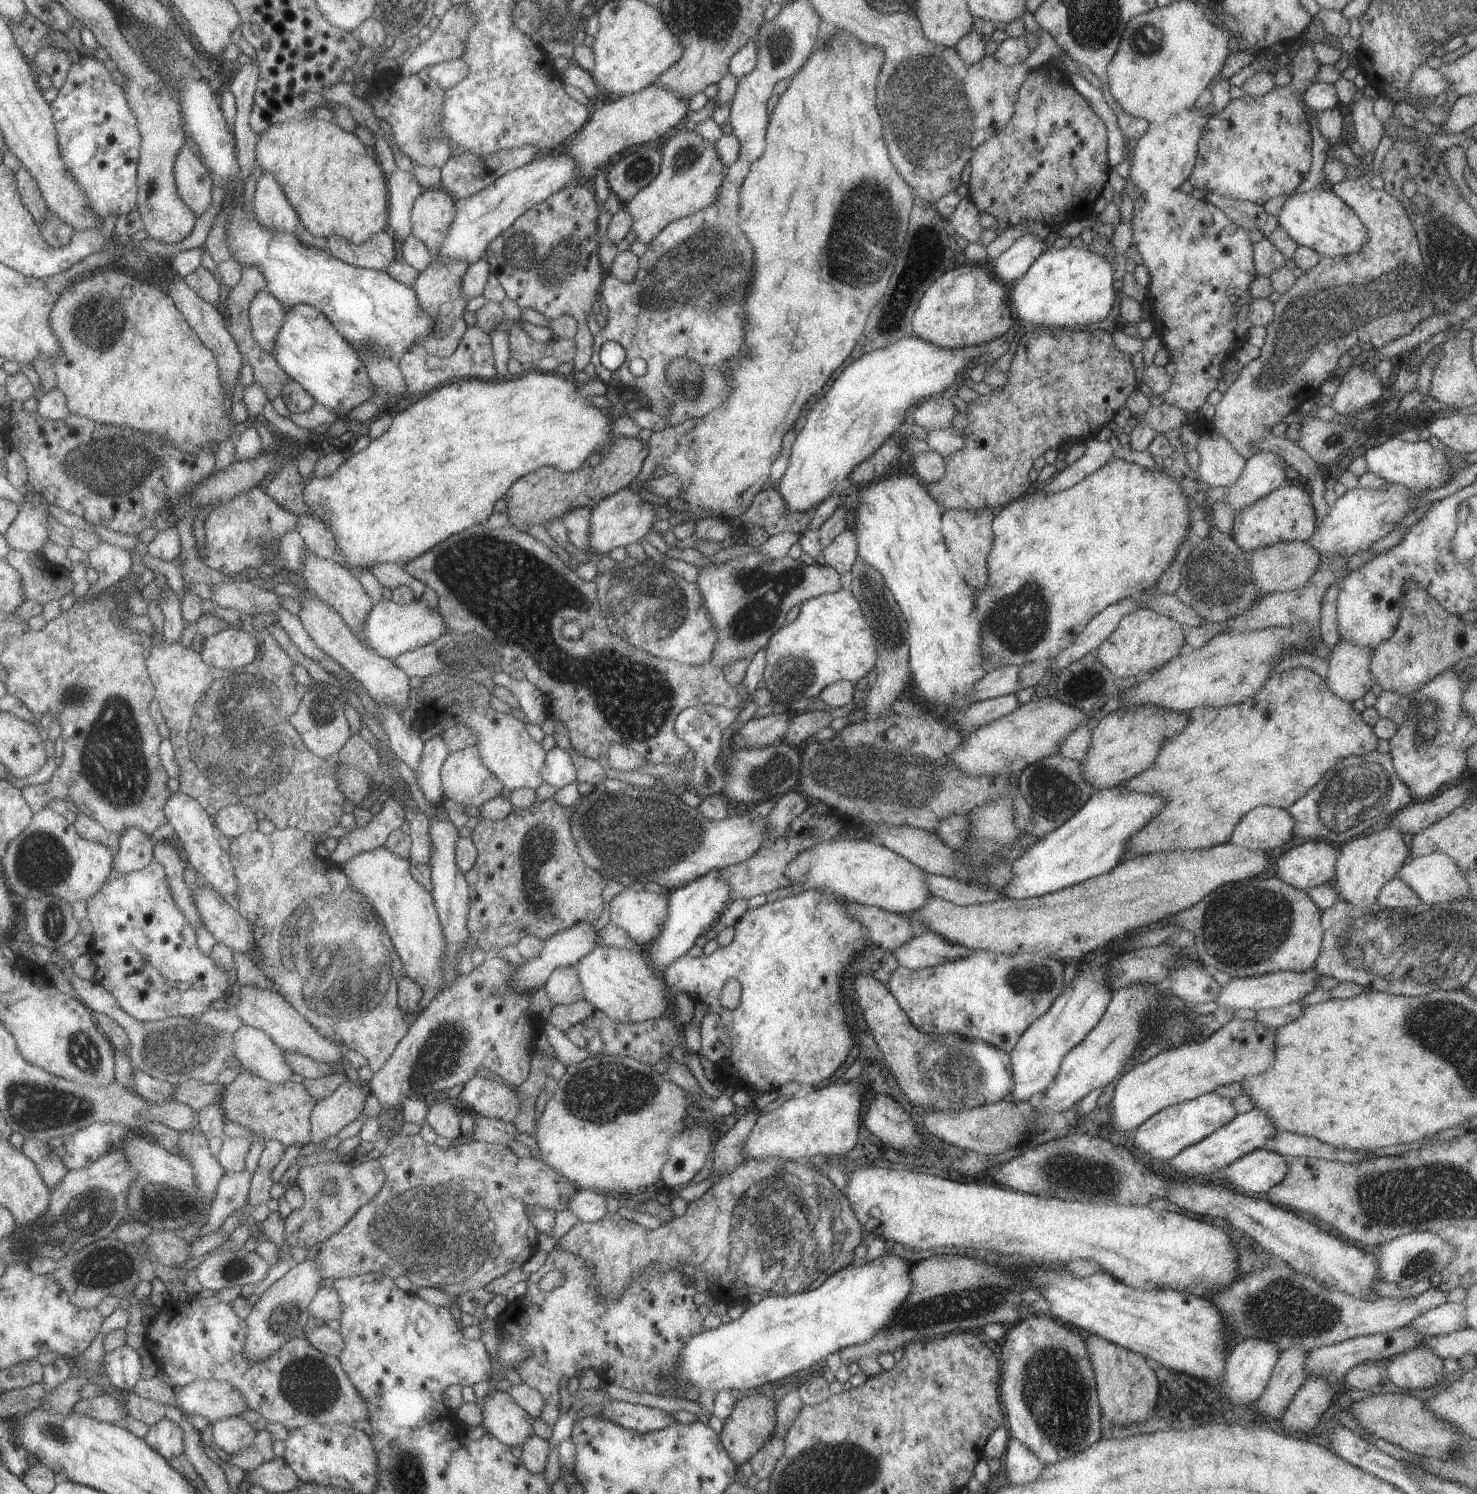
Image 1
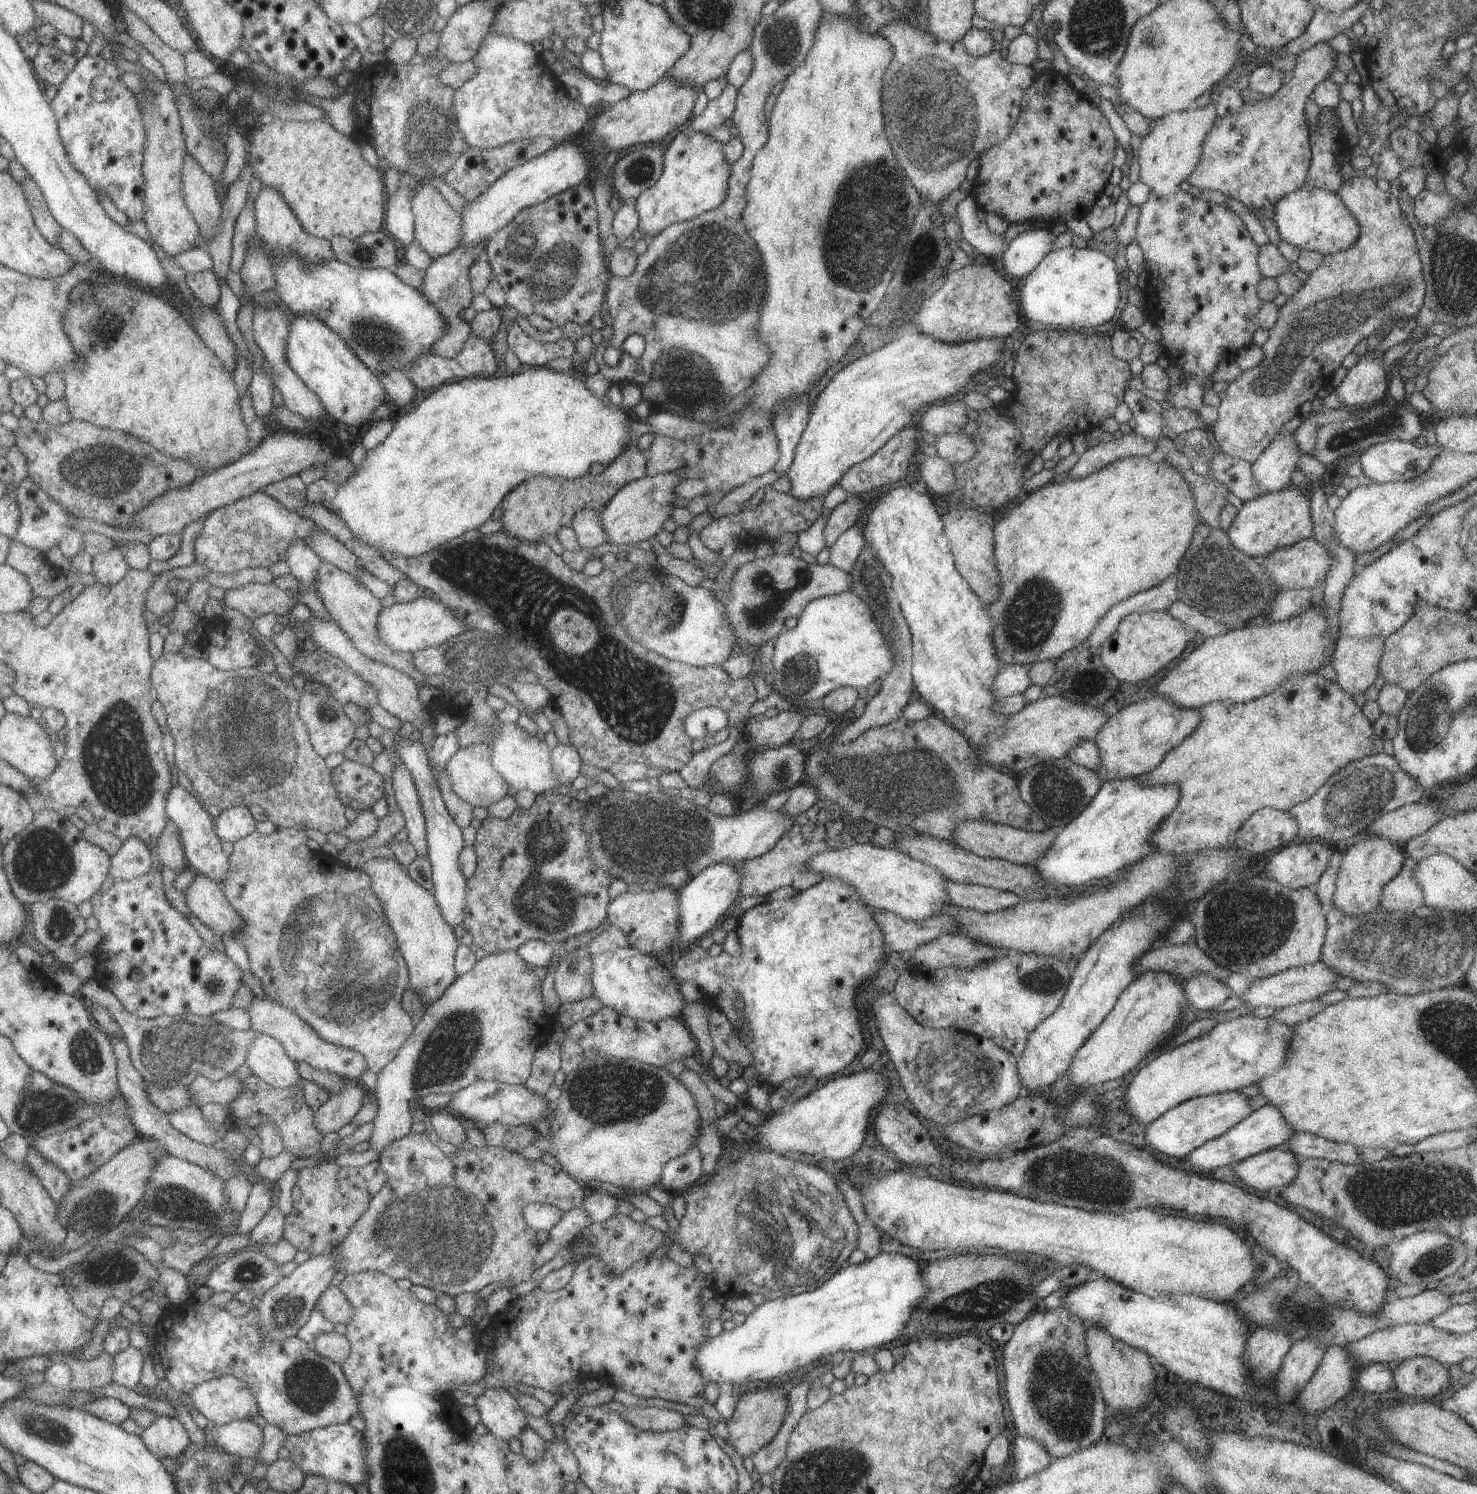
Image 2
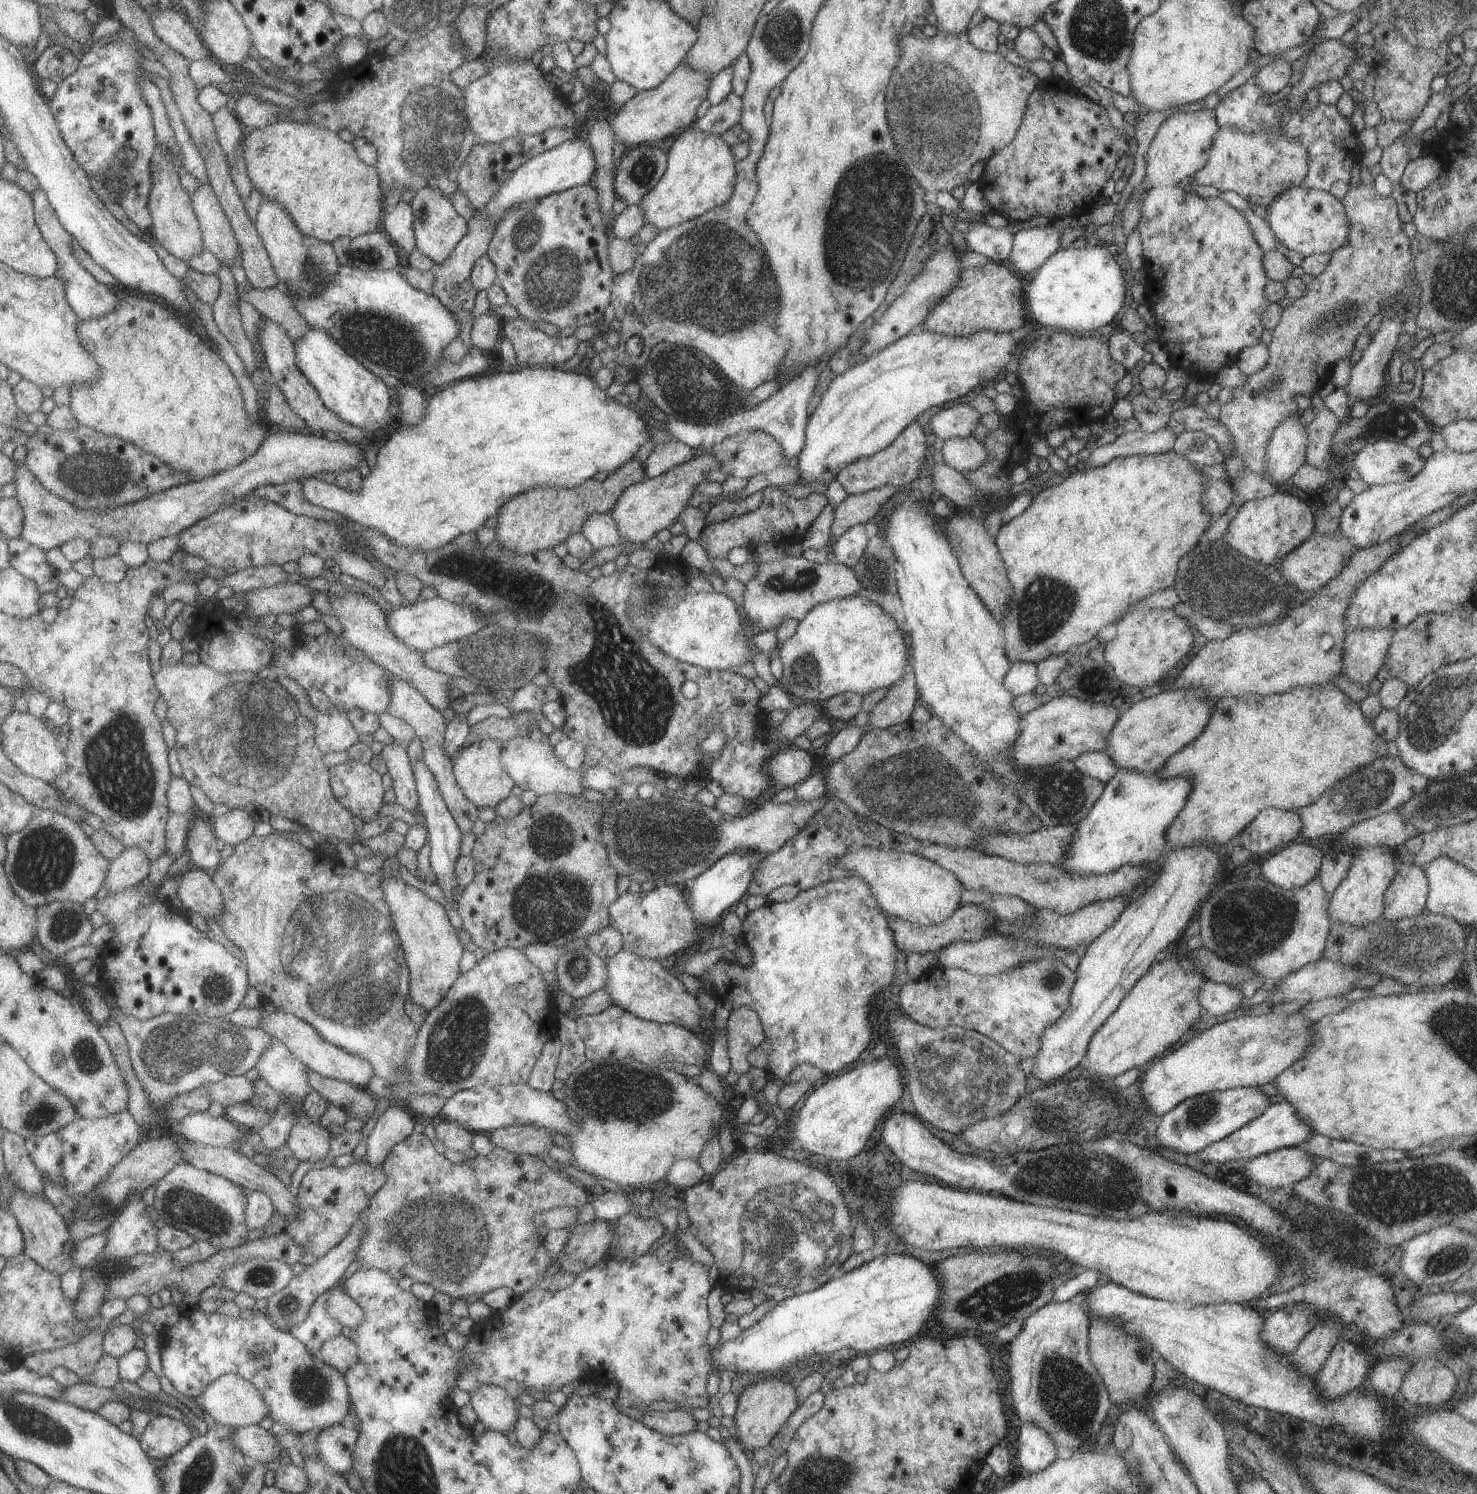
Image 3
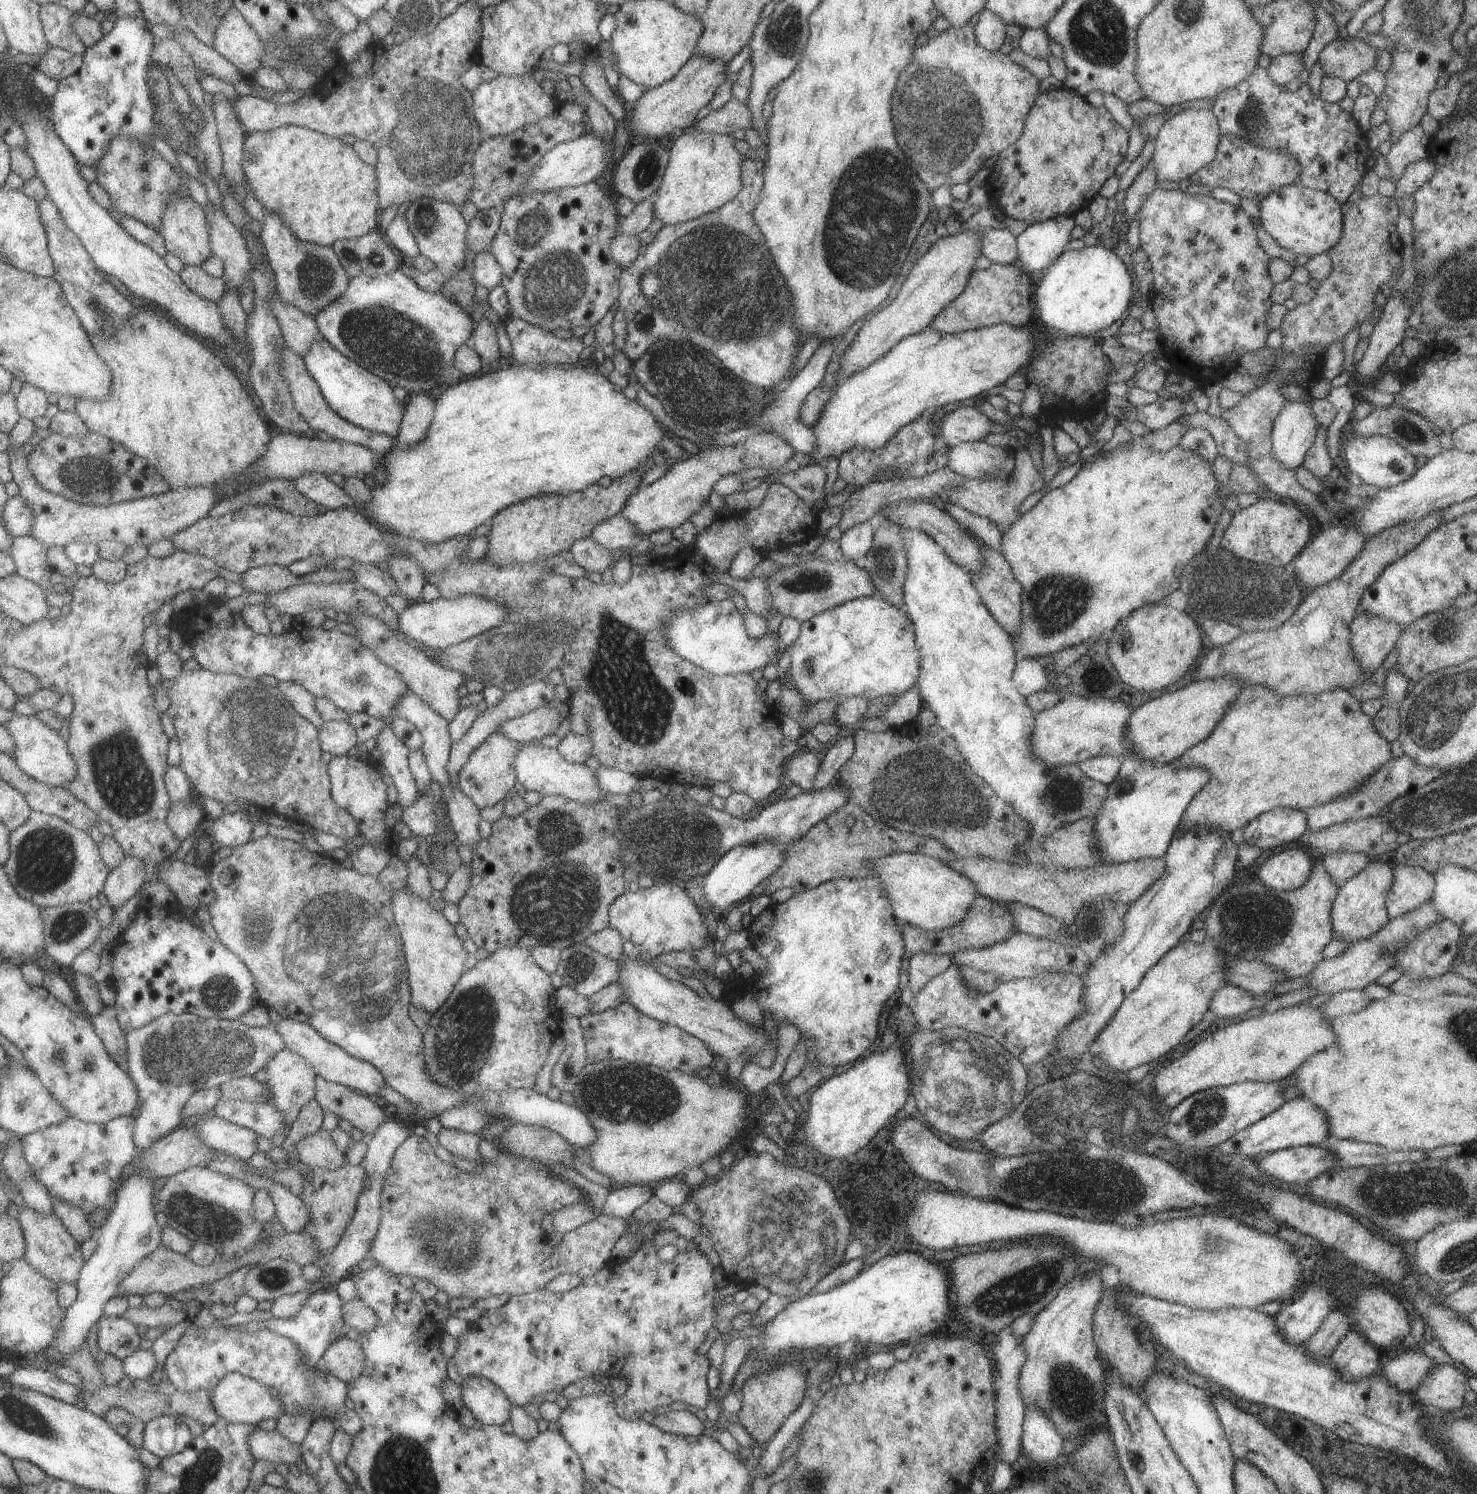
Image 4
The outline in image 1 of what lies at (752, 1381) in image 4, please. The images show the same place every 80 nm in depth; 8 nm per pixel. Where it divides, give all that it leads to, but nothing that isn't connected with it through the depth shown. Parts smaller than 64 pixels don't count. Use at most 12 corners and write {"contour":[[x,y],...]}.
{"contour":[[774,1398],[737,1399],[719,1436],[734,1464],[747,1462],[777,1425]]}

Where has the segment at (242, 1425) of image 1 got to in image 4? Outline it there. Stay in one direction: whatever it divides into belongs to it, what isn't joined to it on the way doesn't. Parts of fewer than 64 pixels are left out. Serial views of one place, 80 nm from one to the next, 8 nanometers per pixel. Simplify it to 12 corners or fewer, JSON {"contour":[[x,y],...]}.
{"contour":[[256,1425],[250,1454],[276,1465],[302,1463],[302,1446]]}

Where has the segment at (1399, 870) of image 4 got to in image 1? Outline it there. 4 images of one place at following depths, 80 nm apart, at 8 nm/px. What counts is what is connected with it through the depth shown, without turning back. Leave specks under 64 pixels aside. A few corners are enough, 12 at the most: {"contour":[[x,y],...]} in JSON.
{"contour":[[1395,876],[1382,887],[1377,902],[1387,909],[1418,906],[1423,900]]}

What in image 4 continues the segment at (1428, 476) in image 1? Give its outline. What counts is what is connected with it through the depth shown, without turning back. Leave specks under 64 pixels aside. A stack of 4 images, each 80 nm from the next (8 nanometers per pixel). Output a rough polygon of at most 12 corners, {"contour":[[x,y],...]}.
{"contour":[[1345,431],[1341,456],[1379,489],[1418,470],[1416,458],[1386,436]]}

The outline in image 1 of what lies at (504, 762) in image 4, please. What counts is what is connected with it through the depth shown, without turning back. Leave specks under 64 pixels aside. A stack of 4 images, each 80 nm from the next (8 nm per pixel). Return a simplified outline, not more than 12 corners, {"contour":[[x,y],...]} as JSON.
{"contour":[[476,745],[452,751],[441,768],[443,794],[482,806],[504,785]]}

